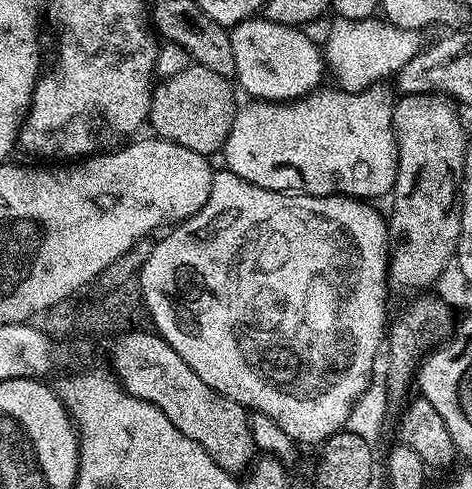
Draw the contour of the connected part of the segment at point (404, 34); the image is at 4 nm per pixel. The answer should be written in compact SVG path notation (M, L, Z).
M336 16L333 21L328 28L328 37L322 40L324 63L336 74L335 83L346 92L364 92L370 86L391 81L422 49L419 31L400 29L385 18Z

